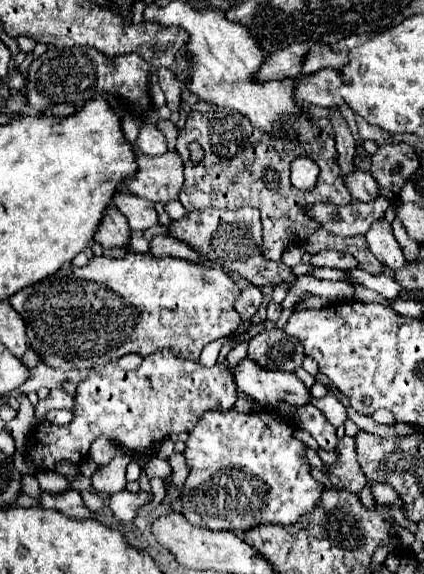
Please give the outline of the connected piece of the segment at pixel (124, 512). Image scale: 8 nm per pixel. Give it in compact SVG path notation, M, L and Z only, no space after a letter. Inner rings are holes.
M120 491L120 493L114 493L110 495L110 507L114 511L114 515L120 519L120 521L132 521L138 513L140 507L144 507L146 503L152 501L152 493L146 493L146 491L138 491L138 493L130 493L130 491Z

